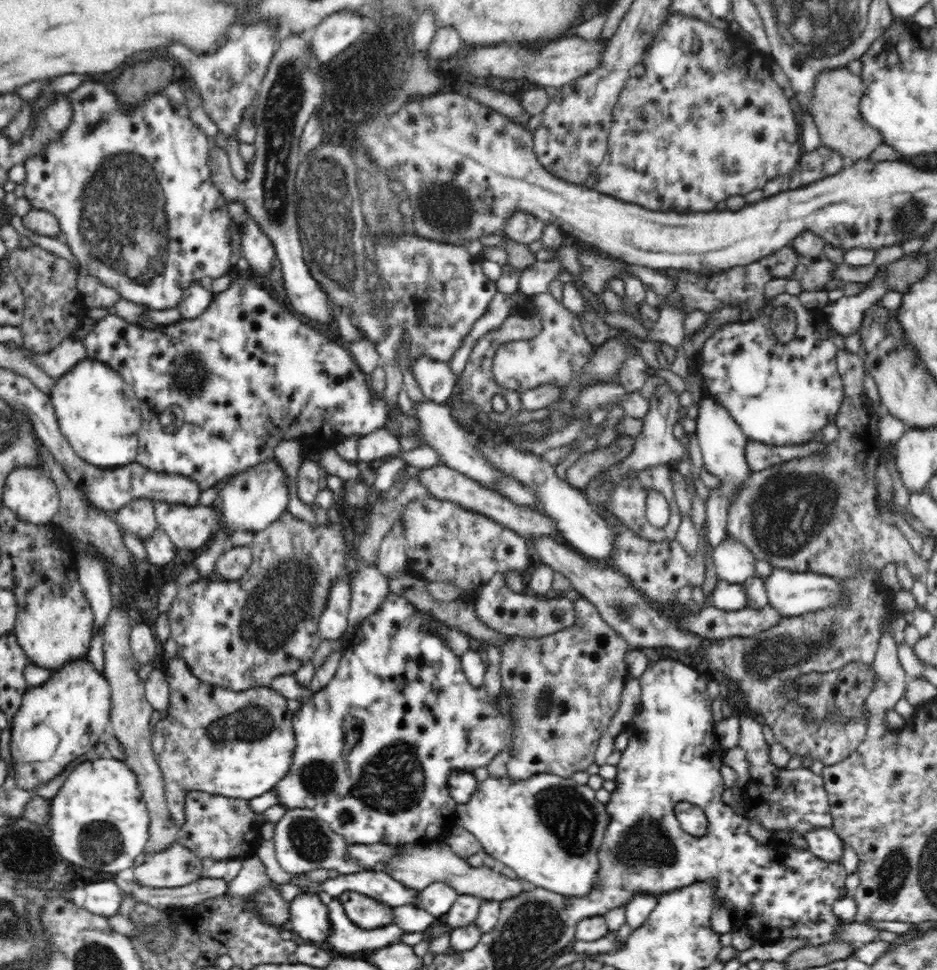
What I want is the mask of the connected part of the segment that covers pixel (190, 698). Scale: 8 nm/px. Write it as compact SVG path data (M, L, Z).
M173 658L167 667L167 681L170 684L168 716L158 719L152 726L151 741L153 754L163 774L168 808L178 826L184 822L186 792L202 791L249 802L274 789L288 774L297 745L293 732L293 713L288 708L288 700L270 687L234 692L232 689L208 684L192 675L183 658Z

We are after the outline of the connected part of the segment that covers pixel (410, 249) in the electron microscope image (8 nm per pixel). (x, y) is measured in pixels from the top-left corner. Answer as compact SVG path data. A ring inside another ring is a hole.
M406 232L394 236L376 234L371 239L376 272L383 285L389 289L387 319L392 325L401 327L400 345L408 345L406 354L401 354L399 347L396 348L396 365L402 355L408 357L410 369L413 368L413 362L423 356L449 364L453 354L460 348L463 338L468 336L475 323L484 316L490 301L498 292L496 281L484 274L480 259L470 255L463 245L444 244Z

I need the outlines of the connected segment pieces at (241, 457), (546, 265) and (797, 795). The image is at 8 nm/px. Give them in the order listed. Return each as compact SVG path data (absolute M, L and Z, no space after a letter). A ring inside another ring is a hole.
M242 275L239 279L234 280L234 284L228 290L216 293L208 308L197 318L182 318L173 324L155 325L152 329L141 325L129 324L122 318L107 312L106 316L98 321L98 324L94 325L92 330L86 334L82 343L86 349L87 358L104 362L109 367L112 367L133 388L140 401L139 407L141 408L143 424L139 430L139 447L135 461L153 472L168 472L170 475L186 476L196 482L200 490L215 488L220 481L224 481L240 471L260 463L270 462L274 459L274 448L283 440L298 441L300 448L309 450L312 454L318 454L321 449L326 451L334 448L345 438L351 436L361 437L380 429L389 430L387 424L394 423L397 430L394 436L398 440L403 436L410 436L418 439L420 441L419 444L427 444L423 430L421 430L419 418L415 415L403 413L398 406L391 408L382 396L376 398L370 392L370 385L364 378L364 372L358 370L359 366L353 358L350 358L350 353L346 348L340 348L338 344L326 340L322 334L312 330L310 326L302 324L294 314L290 314L282 304L278 304L266 290L254 286L250 282L250 275Z
M556 259L552 262L537 261L521 270L518 277L518 291L525 296L526 301L540 293L548 293L549 282L555 280L554 276L562 271L562 264Z
M742 715L740 719L739 745L746 751L748 780L741 785L739 799L729 803L740 817L758 821L764 829L776 833L784 831L790 836L793 832L805 838L805 834L817 828L833 828L833 816L829 811L828 792L823 776L810 767L790 769L778 767L770 761L770 746L763 735L763 725L755 719Z

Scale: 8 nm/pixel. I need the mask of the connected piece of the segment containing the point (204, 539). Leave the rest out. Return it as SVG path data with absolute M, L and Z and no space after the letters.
M153 501L159 529L164 530L177 550L195 550L212 540L219 514L212 507Z

